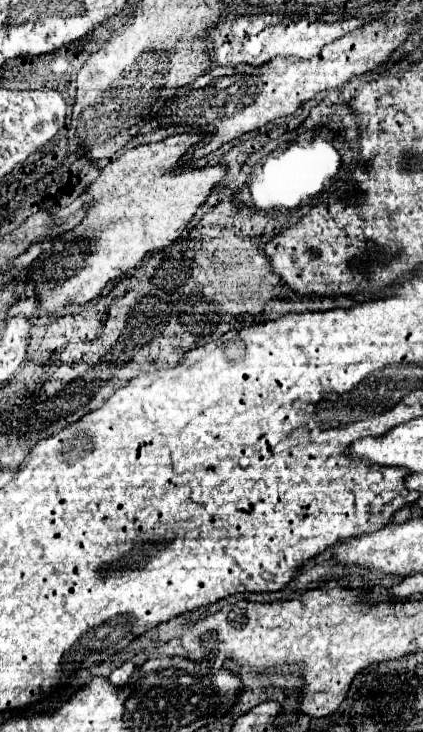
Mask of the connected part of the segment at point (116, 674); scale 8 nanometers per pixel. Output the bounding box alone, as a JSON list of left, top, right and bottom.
[110,662,136,686]

